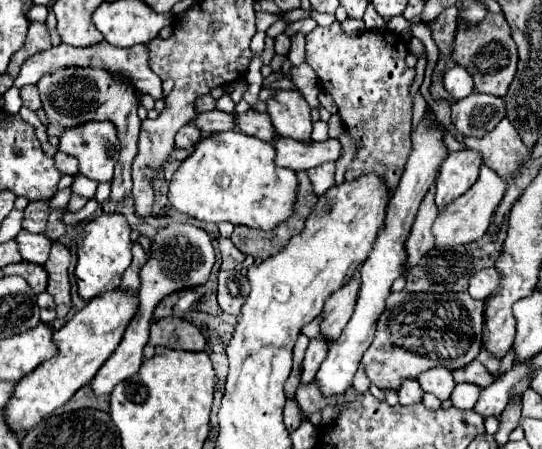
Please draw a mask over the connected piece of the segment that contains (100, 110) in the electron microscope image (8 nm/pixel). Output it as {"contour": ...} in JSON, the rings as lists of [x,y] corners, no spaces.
{"contour":[[[86,67],[86,69],[62,69],[52,75],[44,75],[38,81],[40,97],[42,97],[42,109],[48,115],[48,135],[60,135],[62,129],[74,127],[86,121],[104,121],[110,119],[116,129],[118,137],[122,141],[122,151],[120,151],[120,161],[114,169],[114,179],[112,179],[112,189],[110,189],[110,201],[122,201],[124,197],[130,195],[132,191],[132,175],[130,175],[130,165],[132,159],[136,157],[136,143],[138,143],[138,133],[140,133],[140,117],[138,117],[138,91],[126,83],[126,81],[116,81],[108,71]]]}

